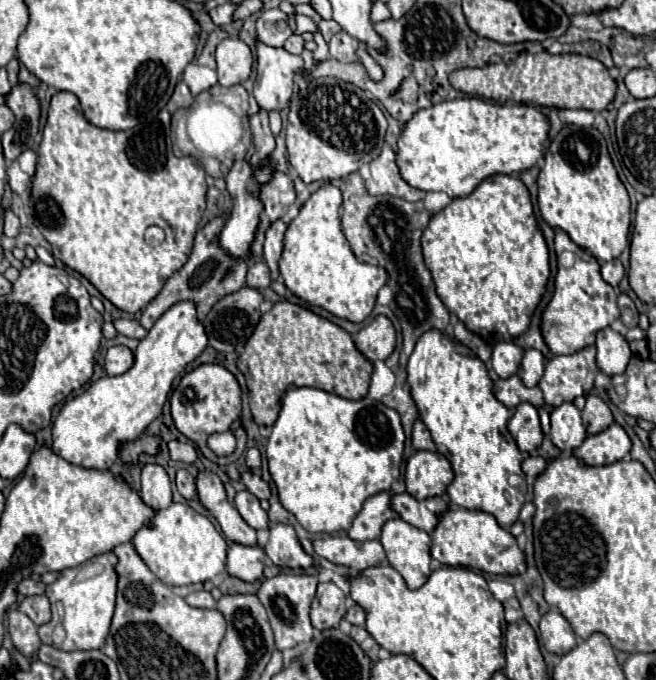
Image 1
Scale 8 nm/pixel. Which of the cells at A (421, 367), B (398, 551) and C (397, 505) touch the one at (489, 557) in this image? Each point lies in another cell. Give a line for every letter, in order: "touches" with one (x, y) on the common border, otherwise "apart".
A: touches (480, 510)
B: touches (430, 546)
C: touches (438, 517)

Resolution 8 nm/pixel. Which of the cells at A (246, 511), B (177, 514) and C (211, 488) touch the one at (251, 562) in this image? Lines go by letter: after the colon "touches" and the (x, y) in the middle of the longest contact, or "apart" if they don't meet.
A: apart
B: touches (226, 556)
C: touches (243, 543)

